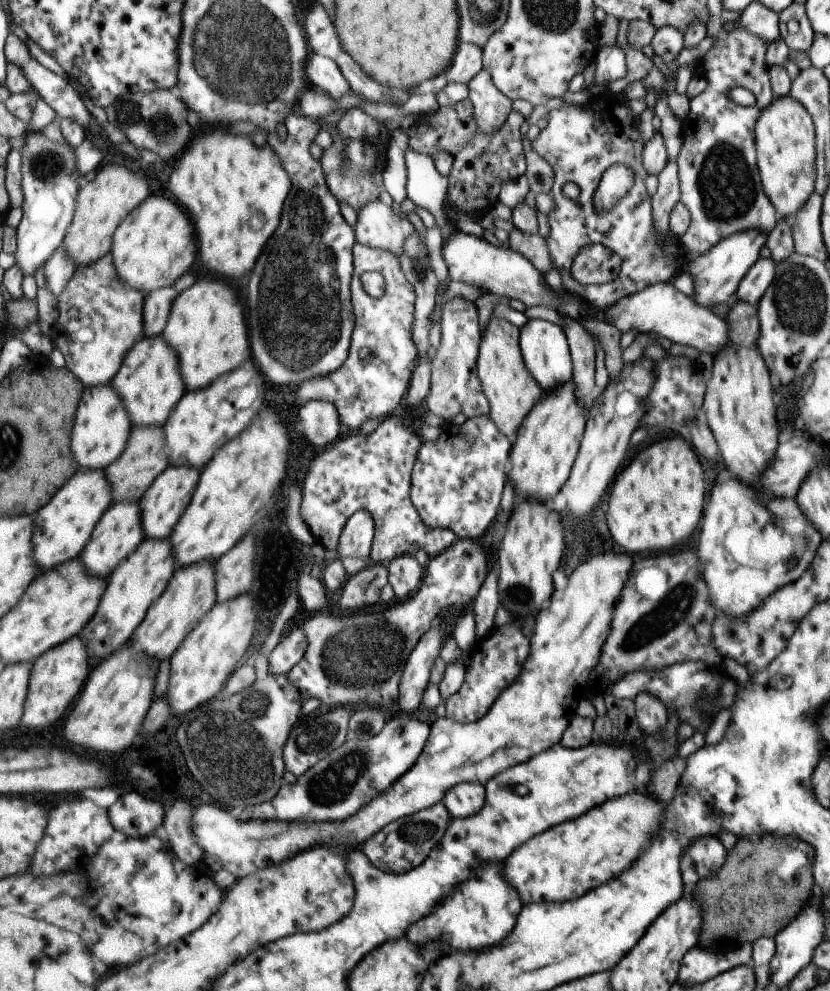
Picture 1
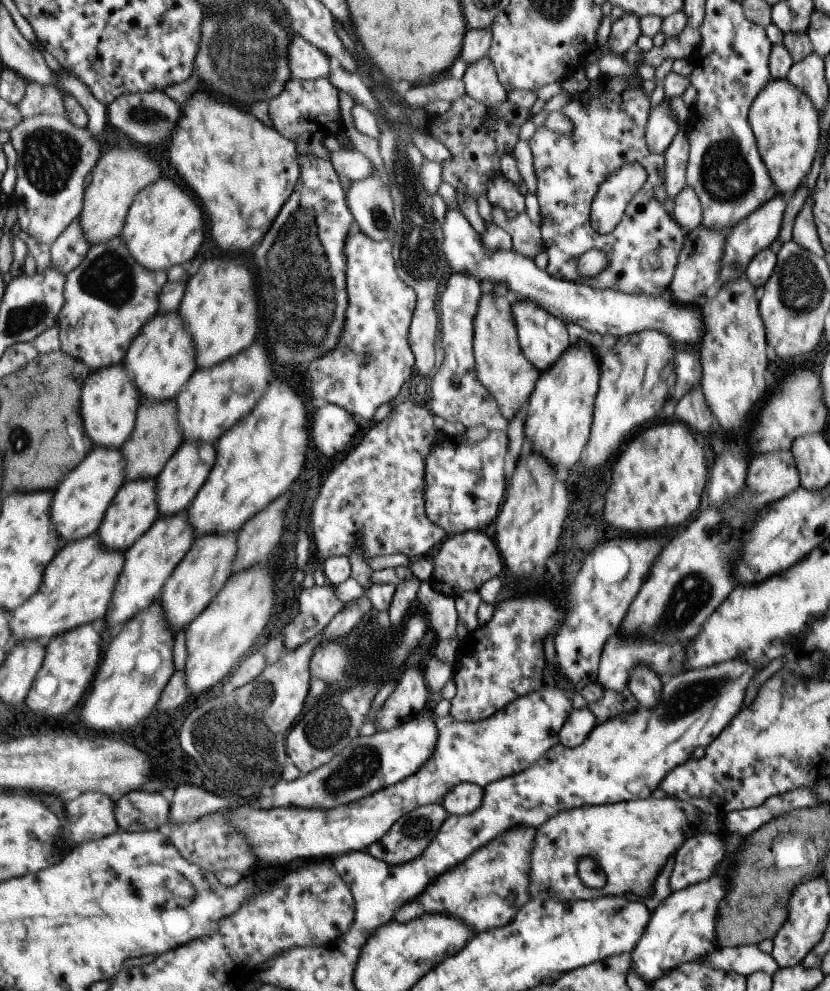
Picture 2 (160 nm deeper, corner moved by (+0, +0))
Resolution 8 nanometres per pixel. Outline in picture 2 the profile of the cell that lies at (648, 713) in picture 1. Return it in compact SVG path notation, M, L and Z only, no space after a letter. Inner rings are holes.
M637 663L632 666L628 674L626 687L641 706L651 708L653 702L659 700L659 692L662 688L661 678L653 674L647 666L639 666Z

